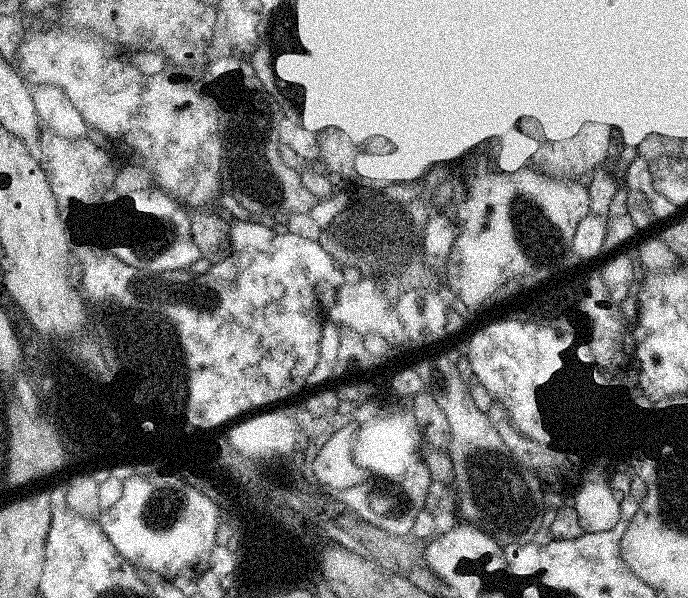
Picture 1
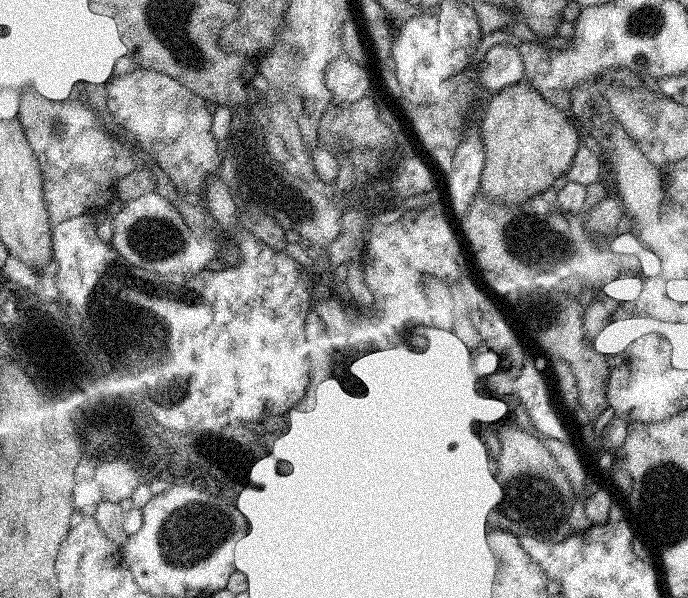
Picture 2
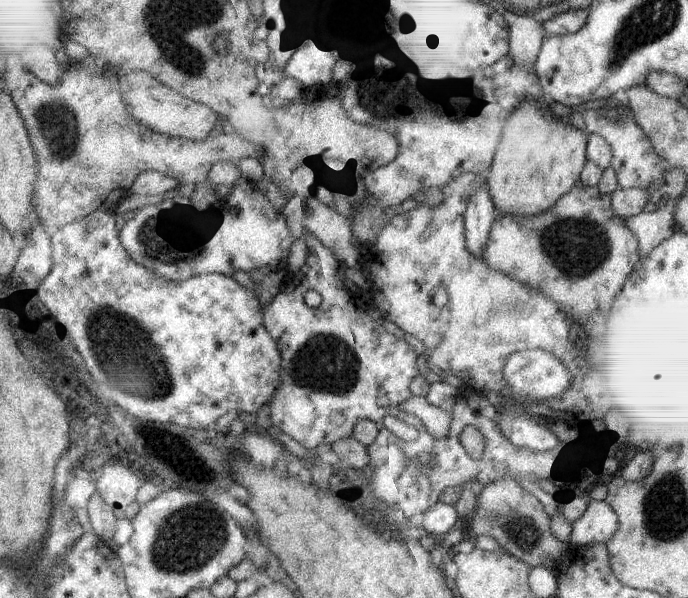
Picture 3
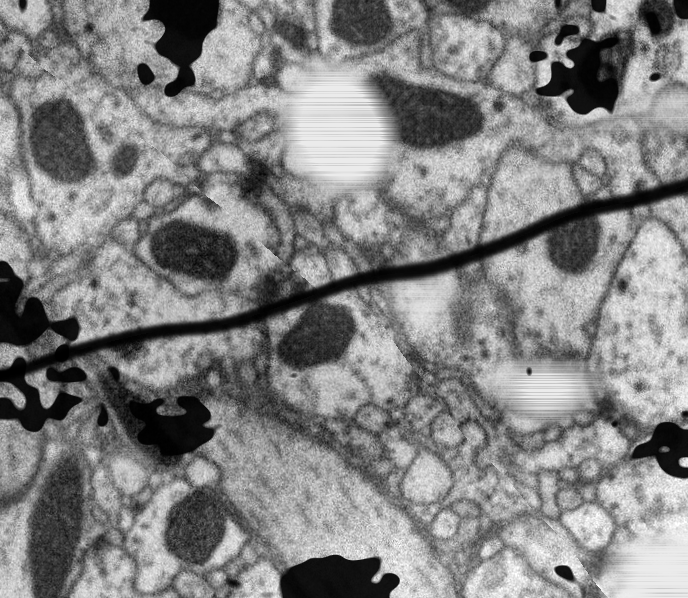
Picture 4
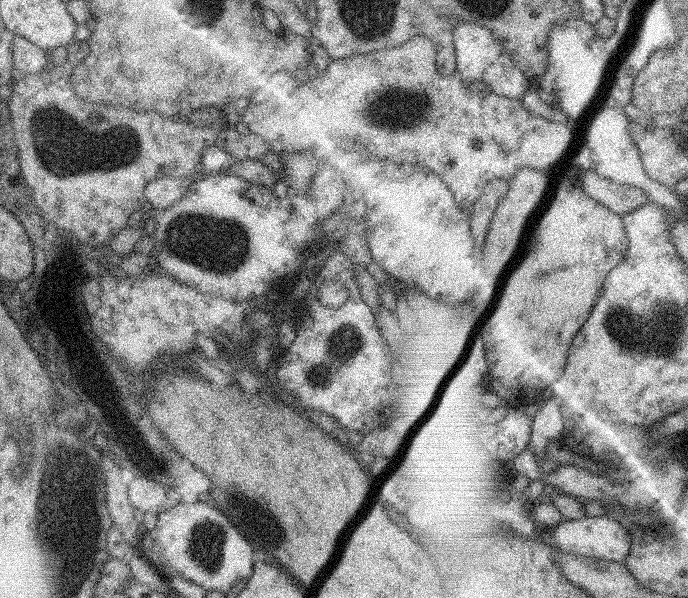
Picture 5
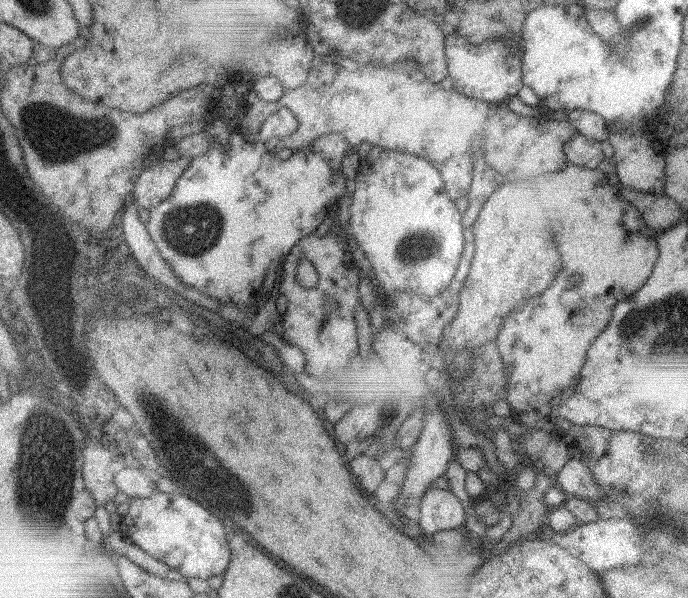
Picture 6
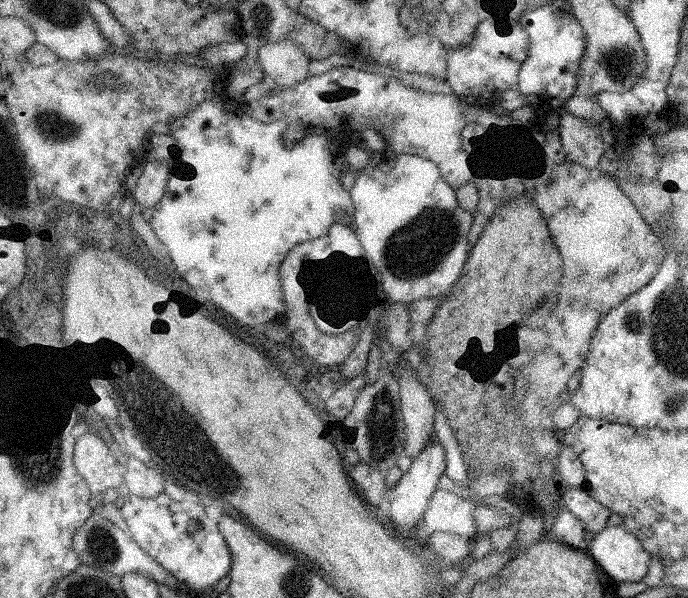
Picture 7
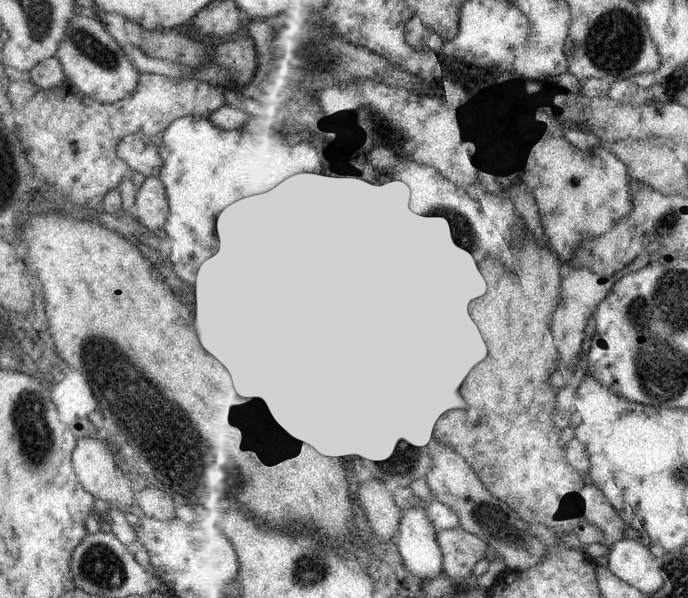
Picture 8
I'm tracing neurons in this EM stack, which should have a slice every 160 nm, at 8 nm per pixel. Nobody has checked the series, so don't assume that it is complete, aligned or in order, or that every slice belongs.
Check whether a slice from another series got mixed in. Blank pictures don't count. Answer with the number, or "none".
none

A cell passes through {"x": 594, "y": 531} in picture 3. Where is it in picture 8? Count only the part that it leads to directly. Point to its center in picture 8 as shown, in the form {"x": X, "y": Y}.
{"x": 636, "y": 566}

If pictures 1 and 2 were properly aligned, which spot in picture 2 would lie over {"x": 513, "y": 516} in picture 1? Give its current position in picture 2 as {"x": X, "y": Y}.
{"x": 540, "y": 507}

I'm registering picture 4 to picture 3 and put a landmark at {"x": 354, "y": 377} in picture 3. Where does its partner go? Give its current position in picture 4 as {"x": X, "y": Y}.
{"x": 353, "y": 354}

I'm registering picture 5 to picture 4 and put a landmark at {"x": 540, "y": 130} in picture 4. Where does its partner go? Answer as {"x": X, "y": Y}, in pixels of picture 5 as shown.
{"x": 559, "y": 131}

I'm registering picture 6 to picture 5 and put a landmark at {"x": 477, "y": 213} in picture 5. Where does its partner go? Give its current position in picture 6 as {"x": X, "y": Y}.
{"x": 467, "y": 210}

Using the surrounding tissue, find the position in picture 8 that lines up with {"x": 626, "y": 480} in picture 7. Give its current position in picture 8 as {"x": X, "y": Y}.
{"x": 622, "y": 460}

